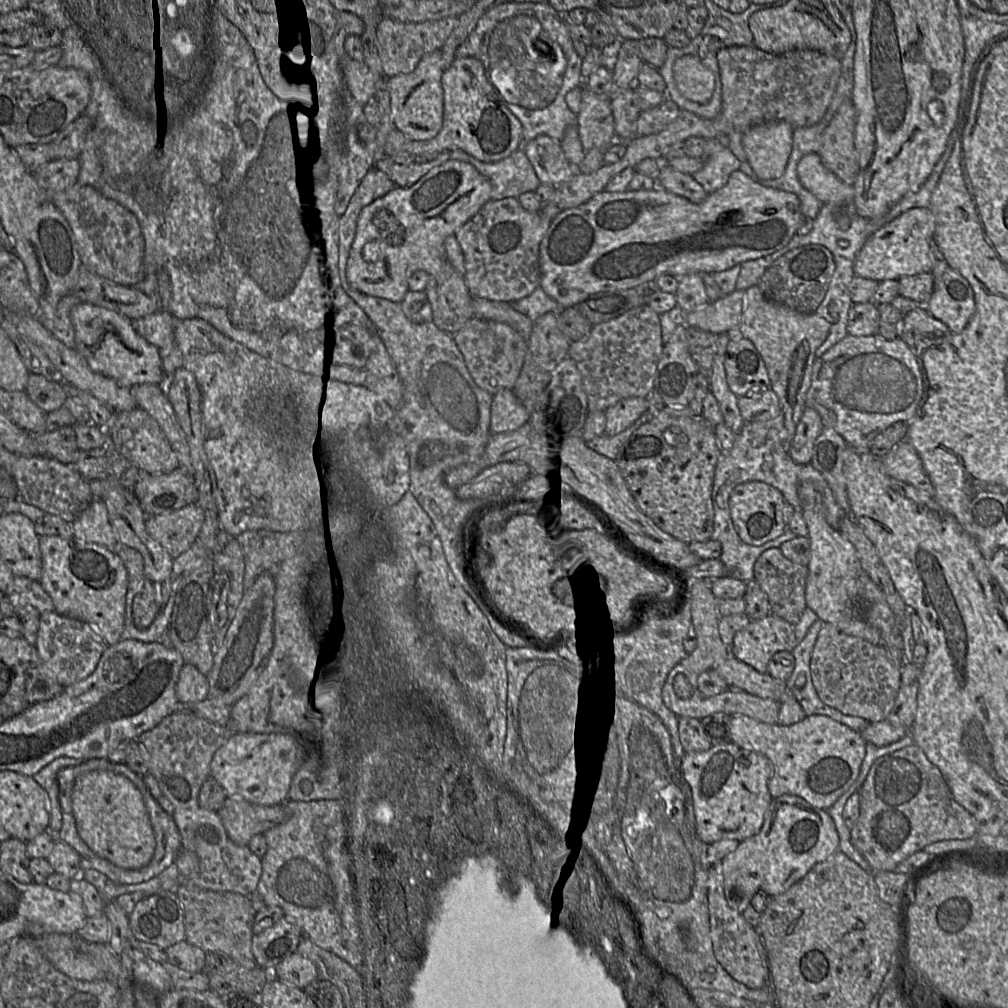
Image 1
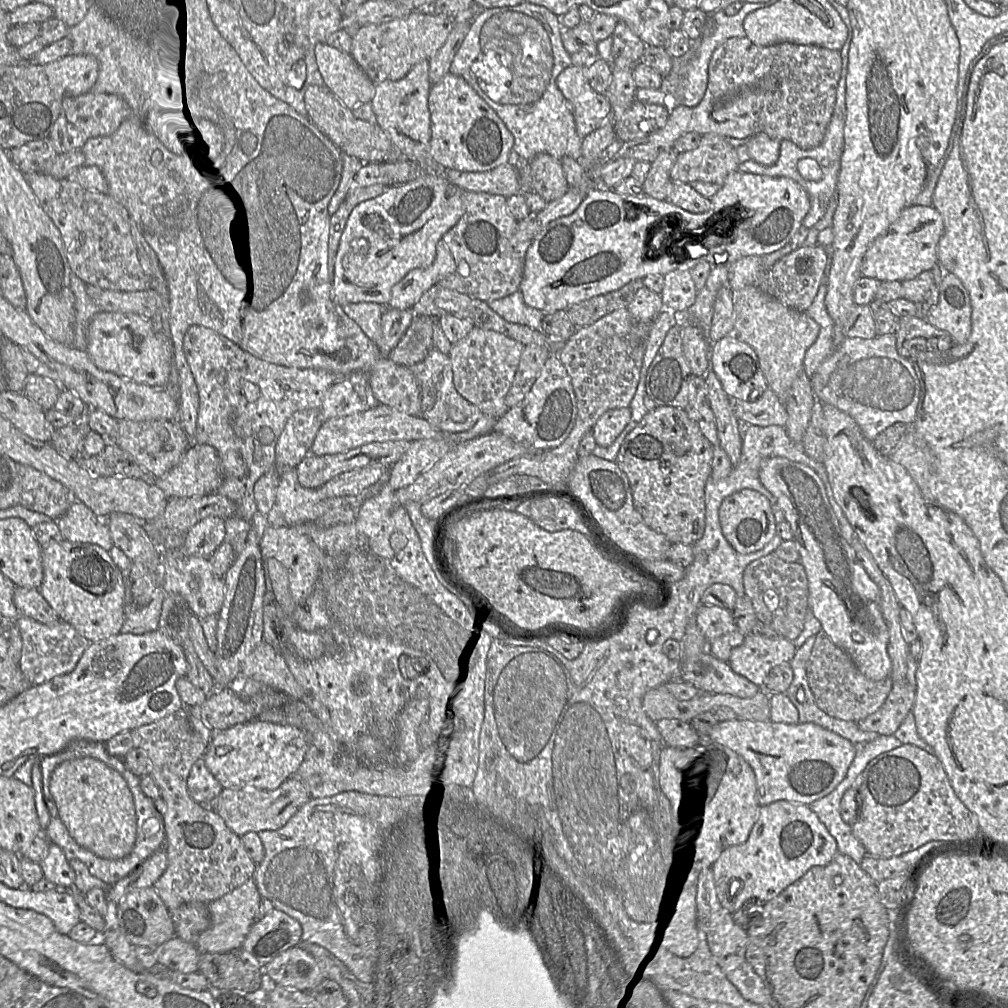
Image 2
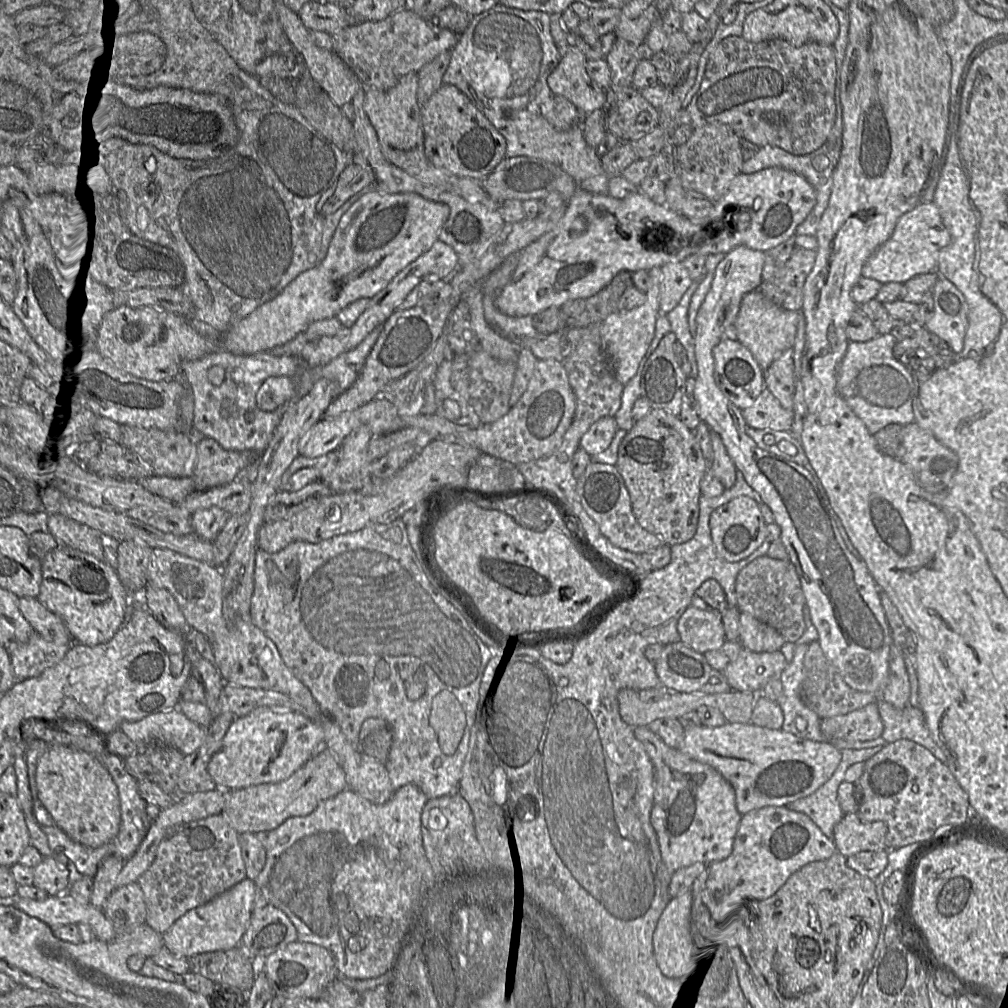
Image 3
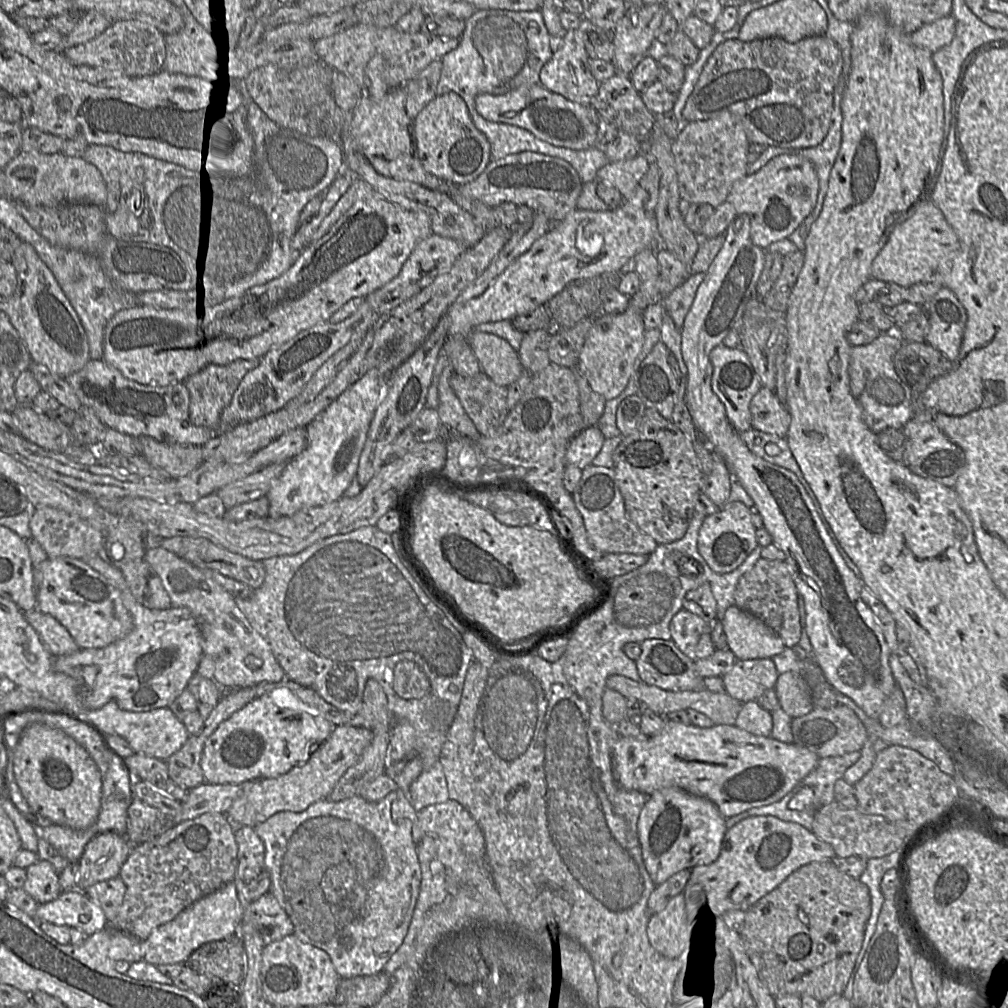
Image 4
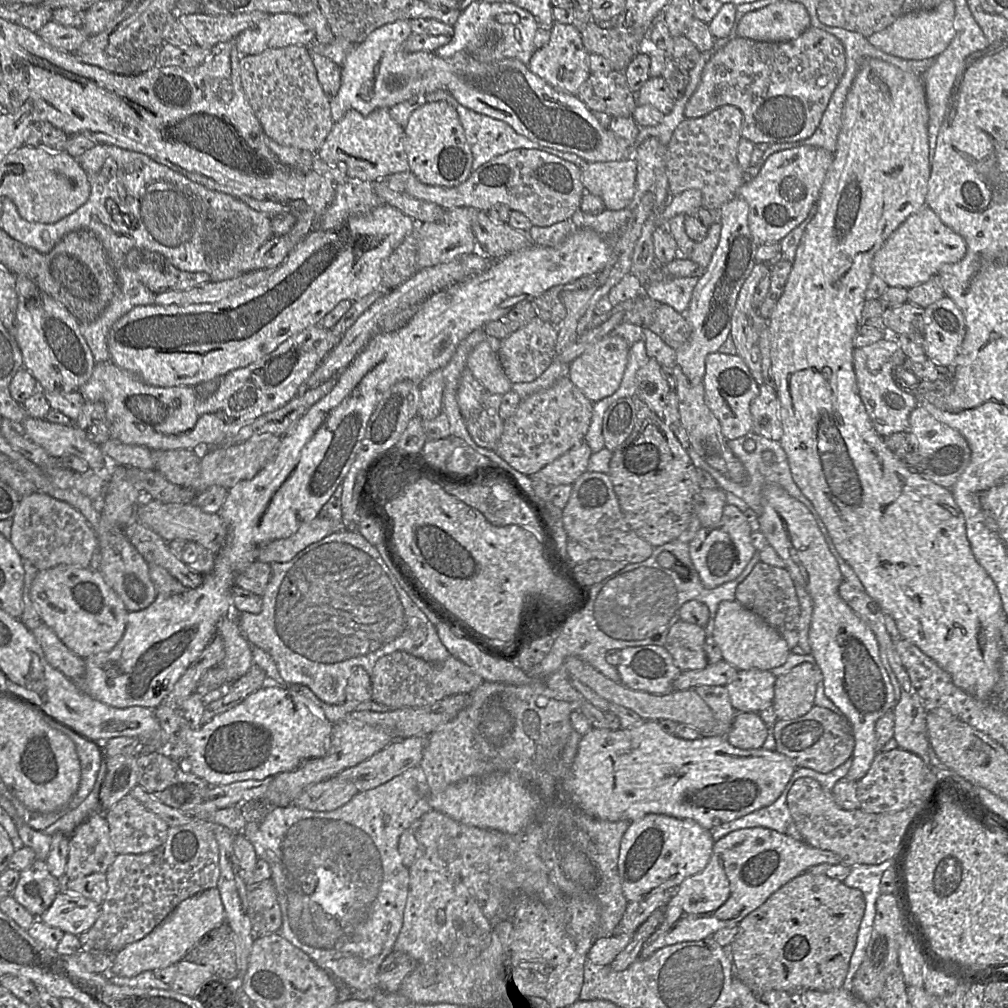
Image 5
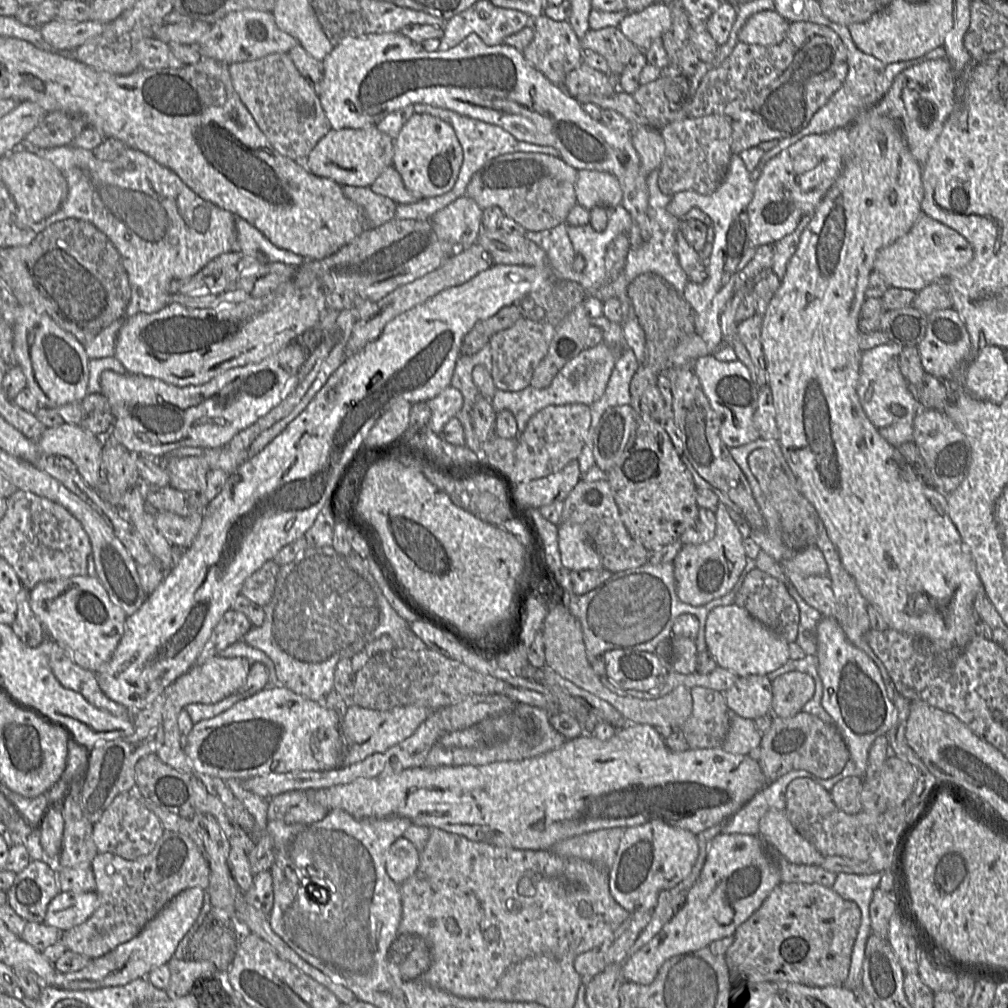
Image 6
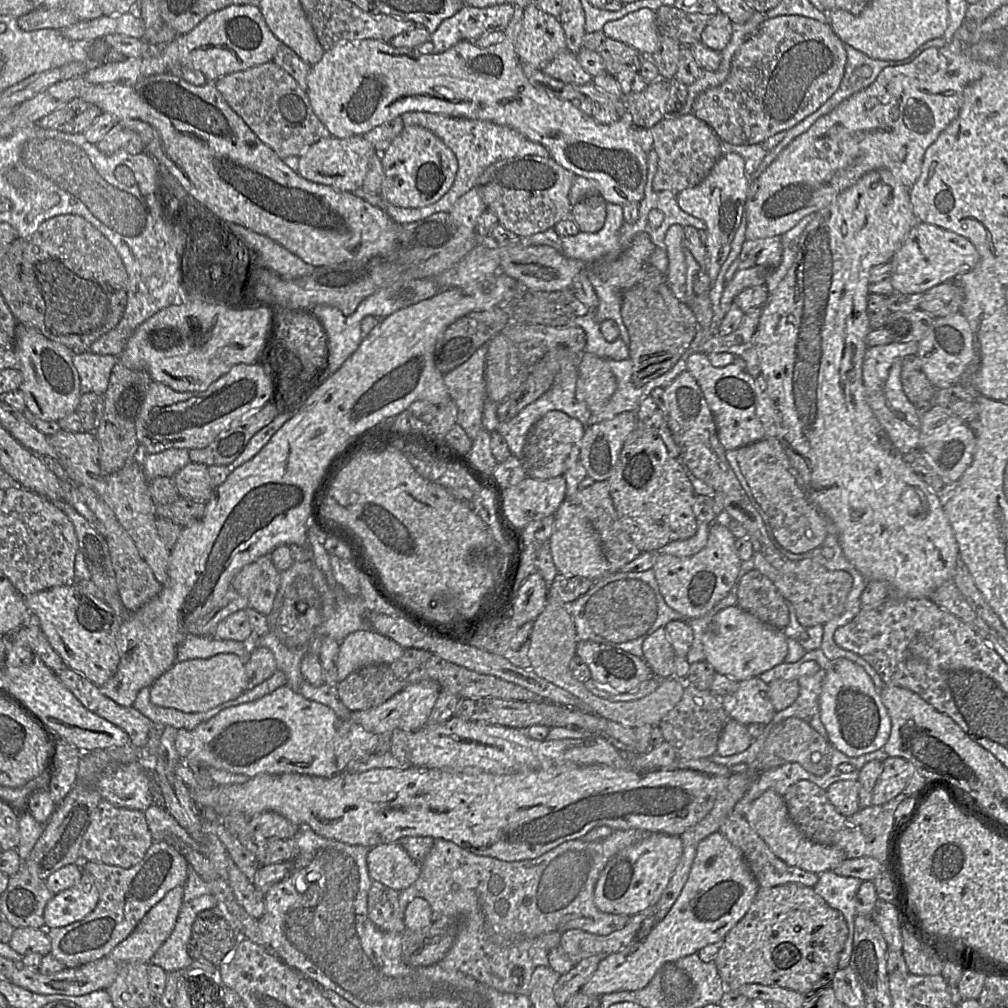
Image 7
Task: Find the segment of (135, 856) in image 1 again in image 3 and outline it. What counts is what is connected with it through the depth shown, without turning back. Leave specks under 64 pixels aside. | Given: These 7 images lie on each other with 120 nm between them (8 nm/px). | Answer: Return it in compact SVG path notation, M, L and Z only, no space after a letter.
M49 744L36 768L38 798L72 840L98 848L118 834L121 810L118 789L108 770L92 755L66 745Z

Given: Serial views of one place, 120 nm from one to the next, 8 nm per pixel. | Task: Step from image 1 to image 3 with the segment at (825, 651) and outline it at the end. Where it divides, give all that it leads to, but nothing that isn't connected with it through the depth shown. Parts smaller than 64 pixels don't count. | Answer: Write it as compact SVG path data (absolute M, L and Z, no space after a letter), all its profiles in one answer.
M817 641L808 644L804 656L804 693L803 699L809 708L821 719L847 714L880 699L881 693L860 692L849 687L837 669L825 657Z

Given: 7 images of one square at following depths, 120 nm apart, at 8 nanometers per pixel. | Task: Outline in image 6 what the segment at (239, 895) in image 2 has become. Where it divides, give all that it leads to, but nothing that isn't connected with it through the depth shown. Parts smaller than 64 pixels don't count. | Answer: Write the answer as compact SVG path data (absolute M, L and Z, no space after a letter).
M199 887L181 891L133 939L118 945L101 957L92 959L79 971L70 973L57 971L51 986L64 990L94 990L120 986L146 977L154 968L168 964L179 942L197 920L203 906L205 892L206 890Z

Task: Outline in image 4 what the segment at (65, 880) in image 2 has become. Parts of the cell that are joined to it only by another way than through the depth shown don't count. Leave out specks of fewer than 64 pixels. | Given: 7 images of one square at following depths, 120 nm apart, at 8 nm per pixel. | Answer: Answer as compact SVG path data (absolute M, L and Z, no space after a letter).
M39 860L26 869L27 879L23 889L38 904L55 900L62 889L59 884L59 872L46 860Z

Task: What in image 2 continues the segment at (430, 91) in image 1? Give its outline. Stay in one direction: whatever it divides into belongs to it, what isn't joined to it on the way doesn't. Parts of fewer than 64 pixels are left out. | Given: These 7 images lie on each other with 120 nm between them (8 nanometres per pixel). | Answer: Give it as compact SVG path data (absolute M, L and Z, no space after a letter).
M429 59L418 62L402 79L376 84L370 102L374 122L387 134L403 154L404 159L415 162L423 170L444 176L442 168L430 156L431 116L428 98L432 84L429 80Z

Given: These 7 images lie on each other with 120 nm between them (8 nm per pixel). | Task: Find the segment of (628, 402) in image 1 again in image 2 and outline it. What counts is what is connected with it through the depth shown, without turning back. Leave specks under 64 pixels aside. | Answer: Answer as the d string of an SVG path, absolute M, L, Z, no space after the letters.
M629 407L612 409L605 412L592 428L596 445L608 447L613 444L630 421L631 410Z

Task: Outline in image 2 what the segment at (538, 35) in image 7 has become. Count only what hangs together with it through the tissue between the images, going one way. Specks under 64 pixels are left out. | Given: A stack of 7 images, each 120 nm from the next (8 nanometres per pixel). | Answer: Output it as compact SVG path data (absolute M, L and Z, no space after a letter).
M571 65L556 79L556 85L567 101L574 106L576 132L584 138L612 116L606 94L596 92L584 75L585 67Z

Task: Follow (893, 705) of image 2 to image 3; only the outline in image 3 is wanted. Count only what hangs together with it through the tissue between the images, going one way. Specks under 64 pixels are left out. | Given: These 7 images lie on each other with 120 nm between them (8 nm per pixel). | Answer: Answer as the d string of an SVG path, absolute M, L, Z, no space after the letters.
M873 702L847 714L822 718L820 720L820 730L828 743L834 743L836 741L863 742L881 737L883 722L879 714L878 705L876 702Z

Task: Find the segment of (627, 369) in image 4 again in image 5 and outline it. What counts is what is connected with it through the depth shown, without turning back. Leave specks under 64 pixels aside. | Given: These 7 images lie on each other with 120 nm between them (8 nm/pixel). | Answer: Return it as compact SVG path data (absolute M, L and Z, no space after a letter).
M607 335L590 345L569 366L572 383L592 402L611 396L619 388L628 361L630 345L618 335Z

